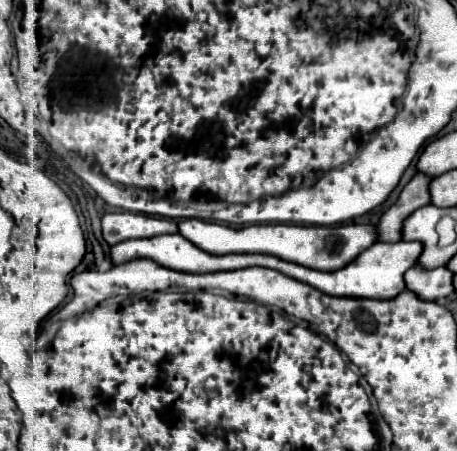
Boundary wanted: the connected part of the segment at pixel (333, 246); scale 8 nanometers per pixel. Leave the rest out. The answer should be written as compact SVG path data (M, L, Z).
M185 219L179 223L179 233L193 241L199 249L207 253L269 253L273 257L281 257L283 261L293 261L297 265L305 265L317 271L337 271L349 265L359 253L363 253L369 245L377 243L377 227L375 225L335 225L335 227L303 227L303 225L249 225L249 227L227 227L219 223L207 223L201 219Z

